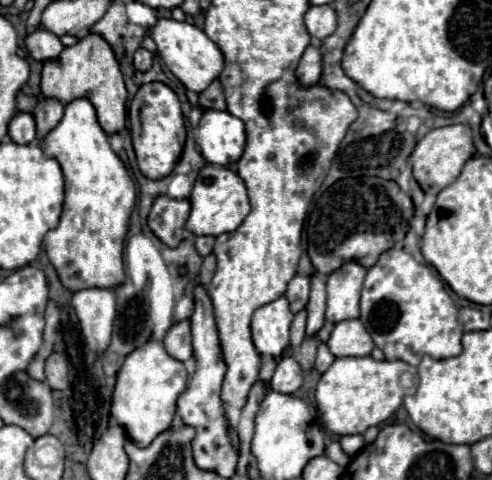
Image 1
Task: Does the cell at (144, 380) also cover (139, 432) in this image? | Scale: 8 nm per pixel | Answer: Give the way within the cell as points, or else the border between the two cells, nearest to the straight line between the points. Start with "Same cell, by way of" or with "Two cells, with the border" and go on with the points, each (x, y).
Same cell, by way of (134, 405)

